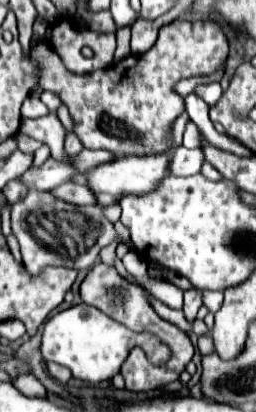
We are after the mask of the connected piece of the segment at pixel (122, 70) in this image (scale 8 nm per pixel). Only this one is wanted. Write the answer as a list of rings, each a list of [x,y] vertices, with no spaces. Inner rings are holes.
[[[213,18],[195,20],[195,22],[175,20],[159,30],[159,38],[149,52],[139,56],[129,56],[113,68],[109,66],[91,74],[73,74],[59,62],[59,56],[47,44],[45,38],[35,34],[31,38],[31,58],[39,72],[37,78],[45,90],[53,90],[67,104],[71,120],[73,120],[73,134],[77,134],[77,138],[81,140],[85,148],[113,150],[119,158],[167,152],[169,150],[165,142],[167,130],[171,128],[175,118],[183,112],[183,98],[173,92],[173,86],[183,78],[213,74],[225,62],[227,52],[229,52],[229,42],[223,32],[223,26],[217,20]]]

